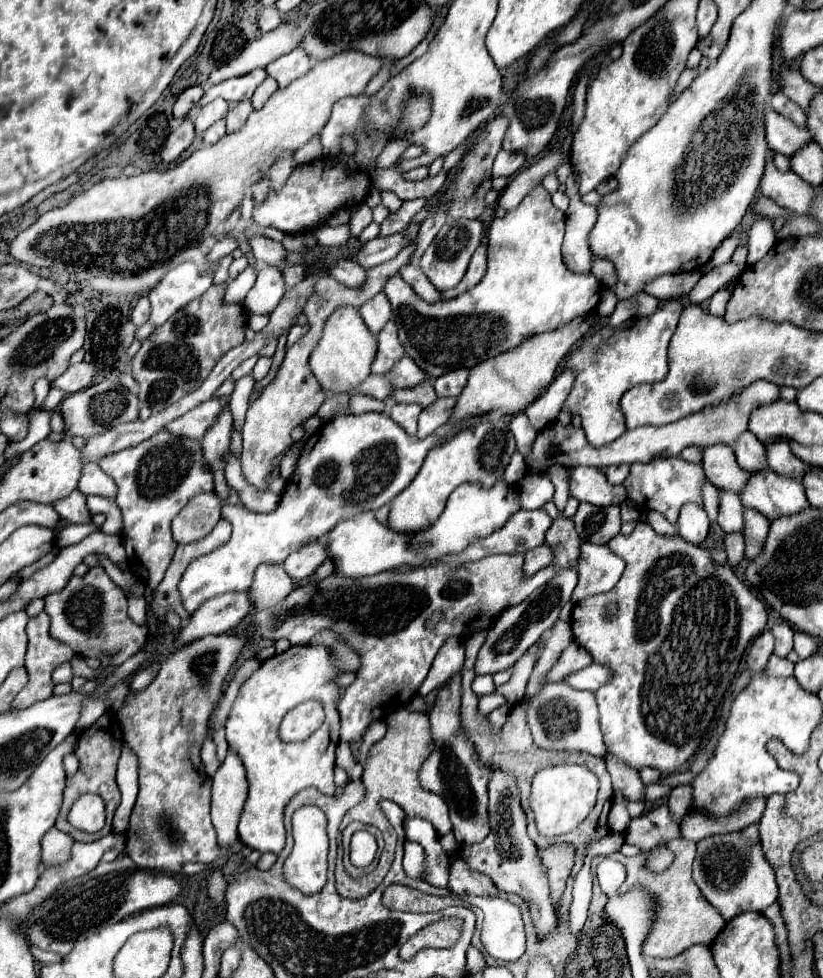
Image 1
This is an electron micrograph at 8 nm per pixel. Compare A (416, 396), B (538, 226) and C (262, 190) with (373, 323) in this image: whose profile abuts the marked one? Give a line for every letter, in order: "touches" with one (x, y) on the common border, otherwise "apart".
A: apart
B: touches (389, 302)
C: apart

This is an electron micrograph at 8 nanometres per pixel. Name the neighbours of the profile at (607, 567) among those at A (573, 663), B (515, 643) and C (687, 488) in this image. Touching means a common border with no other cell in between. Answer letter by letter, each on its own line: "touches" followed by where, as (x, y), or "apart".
A: apart
B: touches (577, 582)
C: apart

